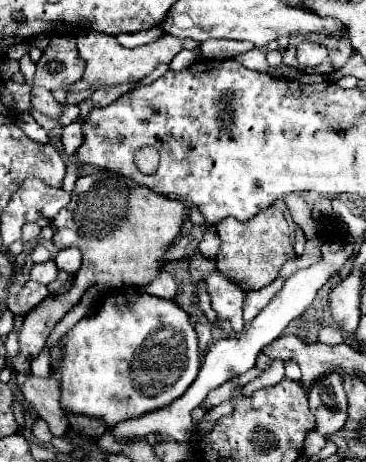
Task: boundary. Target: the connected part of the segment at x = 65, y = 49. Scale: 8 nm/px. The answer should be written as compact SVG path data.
M53 35L47 51L37 61L37 71L33 85L55 89L71 85L81 79L85 71L85 61L79 57L77 41L73 35Z

